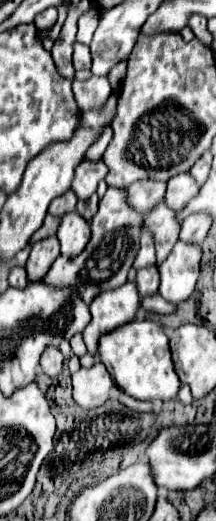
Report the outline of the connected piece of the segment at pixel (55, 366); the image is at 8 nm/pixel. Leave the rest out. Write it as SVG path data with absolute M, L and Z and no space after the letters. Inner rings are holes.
M46 347L44 353L42 353L42 359L40 359L40 365L42 365L42 371L50 377L56 377L60 371L62 371L62 363L64 363L64 355L60 353L58 347Z

